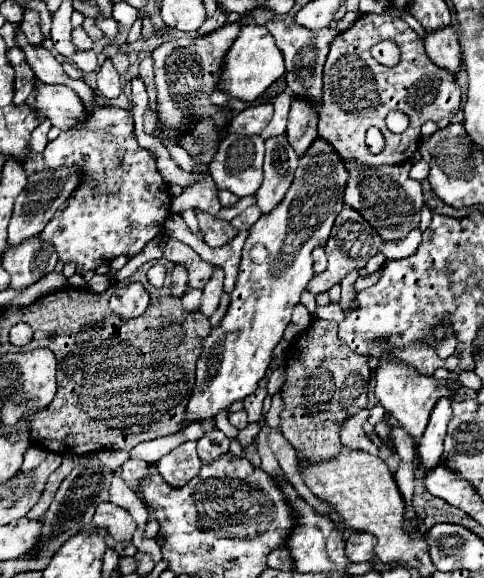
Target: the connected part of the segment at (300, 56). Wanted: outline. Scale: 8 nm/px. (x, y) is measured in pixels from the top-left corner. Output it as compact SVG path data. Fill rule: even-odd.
M273 19L267 23L267 29L271 31L271 35L275 37L277 47L281 49L283 57L285 57L285 67L287 67L287 85L293 91L293 95L299 97L309 97L313 99L317 105L321 105L321 73L323 73L323 63L325 57L329 53L329 43L333 41L333 37L337 37L341 31L329 27L329 29L321 29L321 31L309 31L301 25L295 23L283 23L281 19Z

